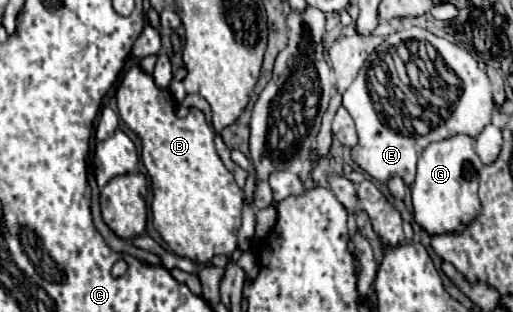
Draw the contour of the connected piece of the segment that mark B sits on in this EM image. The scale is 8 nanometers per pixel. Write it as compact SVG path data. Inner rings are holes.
M138 67L128 69L122 77L122 83L116 91L116 101L122 121L142 139L142 161L152 179L154 193L150 209L160 237L176 255L188 257L196 263L208 263L214 255L232 255L232 251L238 247L236 237L242 223L244 191L236 185L232 173L220 161L214 147L214 131L206 123L204 115L198 109L190 109L184 119L176 117L176 103L170 91L158 89L152 75L146 75Z

